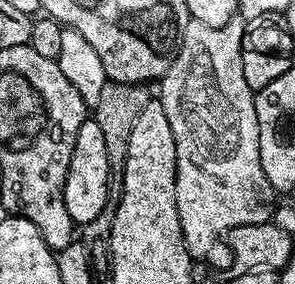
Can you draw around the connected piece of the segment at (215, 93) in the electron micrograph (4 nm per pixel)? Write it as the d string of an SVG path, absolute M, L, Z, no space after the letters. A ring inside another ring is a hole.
M237 18L226 22L226 26L206 26L203 22L189 19L184 27L184 37L180 43L178 54L170 66L170 70L159 81L160 93L158 99L162 110L166 110L166 118L170 121L170 130L174 130L174 146L176 147L176 205L178 206L178 218L182 226L184 244L188 247L188 253L193 261L205 260L212 268L232 267L232 251L227 242L222 242L222 237L232 228L246 226L247 224L266 224L273 219L272 207L278 199L277 193L272 187L270 178L266 178L266 170L262 170L262 158L258 146L258 114L256 113L256 97L254 89L246 82L246 74L242 74L242 38L244 37L243 19Z

